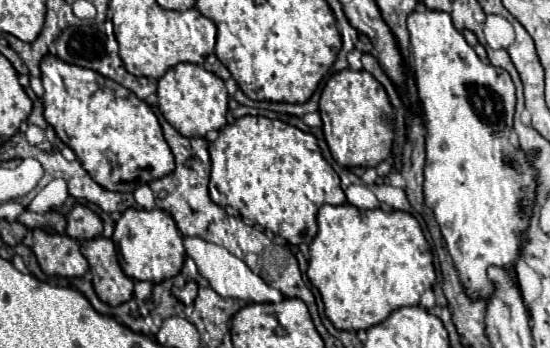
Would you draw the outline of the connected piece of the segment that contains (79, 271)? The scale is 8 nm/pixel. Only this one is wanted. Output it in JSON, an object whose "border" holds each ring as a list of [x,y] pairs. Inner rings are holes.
{"border":[[[41,229],[33,231],[33,253],[47,275],[83,277],[89,271],[79,243],[67,235],[51,235]]]}

